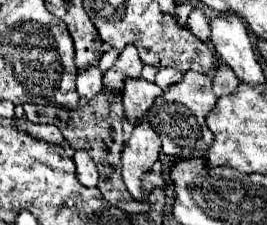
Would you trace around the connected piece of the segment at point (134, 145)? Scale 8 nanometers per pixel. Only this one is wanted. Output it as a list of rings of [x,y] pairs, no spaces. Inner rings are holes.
[[[142,121],[142,125],[134,127],[134,133],[122,151],[122,177],[130,195],[136,201],[144,201],[140,181],[142,175],[152,169],[158,157],[160,157],[160,137],[146,121]]]

